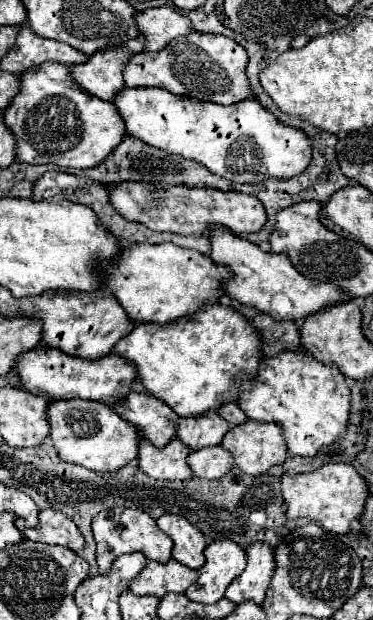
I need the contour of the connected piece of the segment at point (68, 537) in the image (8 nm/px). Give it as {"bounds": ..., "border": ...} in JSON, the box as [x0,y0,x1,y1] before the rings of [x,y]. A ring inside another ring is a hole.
{"bounds":[16,510,86,552],"border":[[[42,510],[38,518],[40,518],[38,528],[26,528],[24,520],[16,518],[16,526],[24,534],[24,538],[34,540],[34,542],[46,542],[52,546],[58,544],[58,546],[70,548],[74,552],[78,552],[86,546],[78,526],[66,514],[56,512],[56,510]]]}

